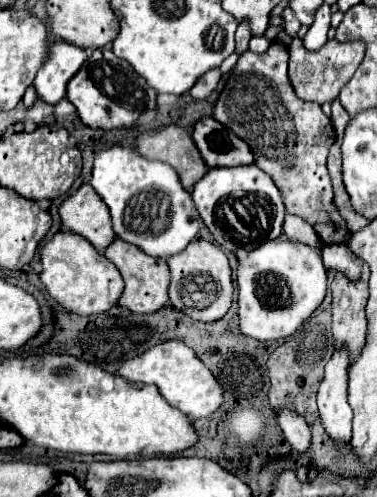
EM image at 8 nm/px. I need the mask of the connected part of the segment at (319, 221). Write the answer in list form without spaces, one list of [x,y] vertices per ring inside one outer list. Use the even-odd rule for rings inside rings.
[[[274,40],[270,48],[264,54],[256,54],[252,50],[246,50],[234,70],[228,74],[226,86],[222,88],[216,104],[214,104],[214,120],[236,132],[238,138],[246,140],[250,150],[254,152],[254,166],[260,170],[266,170],[274,184],[278,184],[278,190],[282,192],[286,212],[304,218],[306,222],[312,224],[316,234],[326,242],[326,244],[342,244],[346,236],[350,234],[348,228],[344,226],[342,216],[336,212],[332,204],[332,184],[330,176],[326,172],[326,156],[328,148],[334,142],[334,128],[330,118],[318,108],[314,102],[304,102],[296,96],[290,80],[288,80],[288,48]]]

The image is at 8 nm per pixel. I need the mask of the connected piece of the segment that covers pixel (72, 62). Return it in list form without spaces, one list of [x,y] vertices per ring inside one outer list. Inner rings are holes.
[[[64,40],[52,42],[48,56],[34,78],[34,88],[38,96],[48,104],[56,104],[58,100],[62,100],[66,94],[66,82],[78,72],[84,60],[84,48]]]

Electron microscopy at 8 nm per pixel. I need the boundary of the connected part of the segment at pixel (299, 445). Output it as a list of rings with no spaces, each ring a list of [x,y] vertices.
[[[282,408],[282,412],[278,412],[278,424],[286,436],[286,440],[290,442],[294,452],[306,452],[310,446],[310,426],[306,424],[306,420],[290,410],[290,408]]]

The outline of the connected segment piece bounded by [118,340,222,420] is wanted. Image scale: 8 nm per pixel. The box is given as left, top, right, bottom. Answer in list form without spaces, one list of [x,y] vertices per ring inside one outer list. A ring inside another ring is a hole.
[[[166,340],[162,344],[156,344],[148,348],[144,354],[134,356],[126,360],[118,374],[126,378],[128,382],[144,382],[144,384],[156,384],[160,394],[168,404],[178,408],[182,414],[186,414],[190,420],[198,420],[202,416],[210,416],[216,412],[222,404],[222,388],[214,380],[212,372],[200,362],[200,358],[194,354],[192,348],[188,348],[180,340]]]

